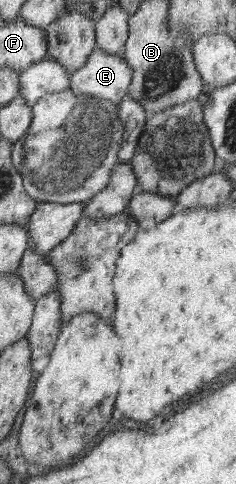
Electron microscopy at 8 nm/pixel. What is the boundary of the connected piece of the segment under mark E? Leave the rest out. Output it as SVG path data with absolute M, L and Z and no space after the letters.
M96 47L86 65L72 73L70 89L119 104L130 91L133 79L134 67L126 57Z

